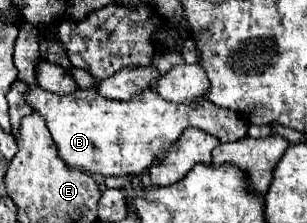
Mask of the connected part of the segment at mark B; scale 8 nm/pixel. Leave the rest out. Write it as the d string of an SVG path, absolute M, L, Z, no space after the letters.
M30 86L24 100L32 112L46 120L52 140L58 148L60 158L78 170L100 174L100 176L138 176L150 168L154 156L168 148L184 128L200 128L220 142L236 142L246 136L248 122L240 114L220 108L212 102L198 106L174 104L160 98L156 92L146 90L130 102L104 98L96 88L76 90L76 94L48 94L40 86Z

